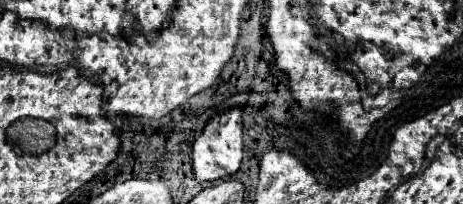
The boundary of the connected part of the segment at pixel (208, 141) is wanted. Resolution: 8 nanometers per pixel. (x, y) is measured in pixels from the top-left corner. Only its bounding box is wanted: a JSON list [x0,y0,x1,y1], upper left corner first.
[192,108,244,184]

